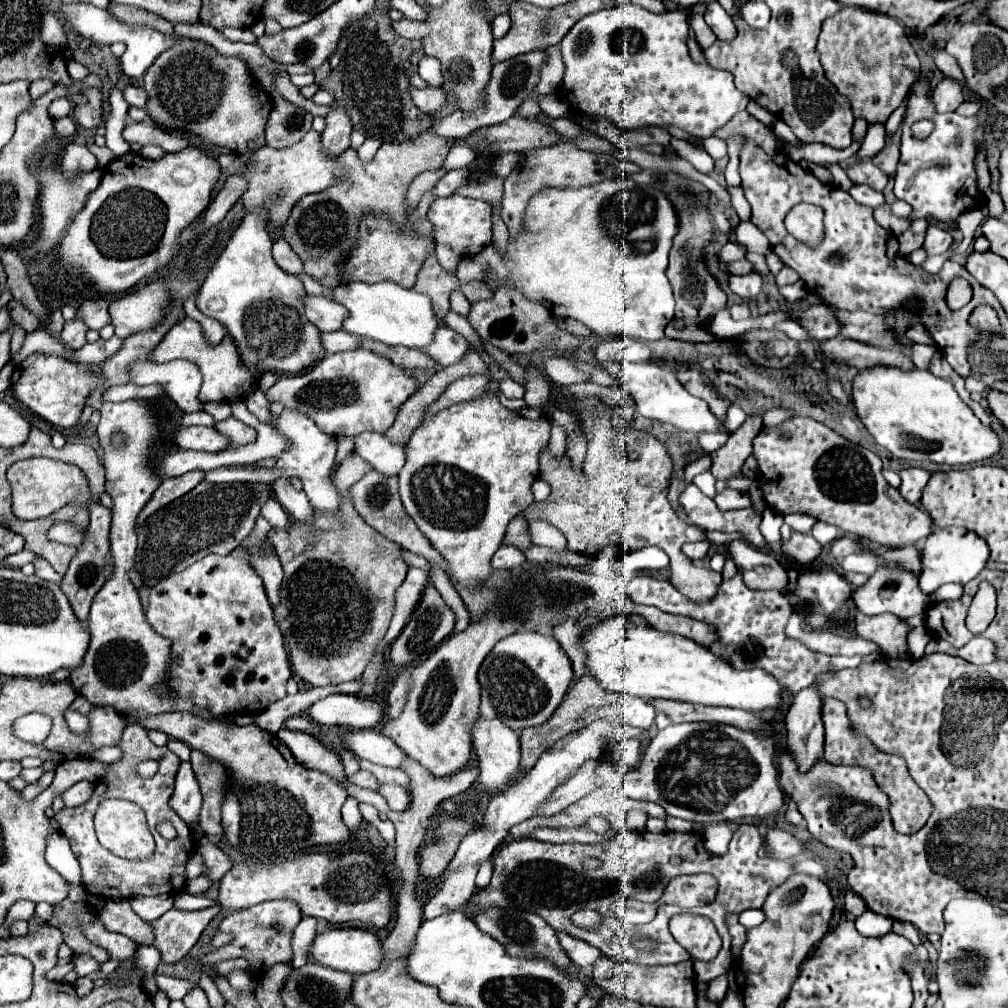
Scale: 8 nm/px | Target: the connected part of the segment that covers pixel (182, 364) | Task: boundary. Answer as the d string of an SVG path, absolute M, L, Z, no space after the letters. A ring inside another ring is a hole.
M182 359L170 363L134 363L130 375L134 375L132 383L136 385L160 385L184 413L202 411L202 403L198 401L202 373L194 363Z

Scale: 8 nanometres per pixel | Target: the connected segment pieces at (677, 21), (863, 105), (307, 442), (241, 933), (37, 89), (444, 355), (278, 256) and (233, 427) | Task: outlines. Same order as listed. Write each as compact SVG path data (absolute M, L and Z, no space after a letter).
M616 5L612 9L602 9L602 11L596 11L592 15L586 15L582 17L568 33L566 37L560 41L560 49L562 49L562 59L564 59L564 65L566 65L566 71L564 71L564 93L568 97L568 101L572 103L574 109L582 111L582 113L594 113L594 115L602 115L602 117L608 117L612 121L616 121L618 125L622 125L622 129L636 129L636 127L644 127L644 125L676 125L696 137L712 137L720 127L724 127L736 113L744 111L746 105L750 103L750 97L742 95L734 83L732 83L732 75L728 71L720 71L720 69L714 69L710 65L696 65L690 55L688 55L688 47L686 47L686 39L688 39L688 31L690 31L690 23L688 23L688 17L690 13L684 11L684 9L668 9L666 13L658 15L658 13L650 13L646 11L644 7L640 5Z
M842 7L840 15L822 23L818 53L826 77L852 101L854 117L864 117L868 123L886 121L920 75L920 61L904 35L902 23L886 19L886 15L870 15L860 7Z
M256 387L254 393L248 395L246 399L246 407L250 413L254 413L262 423L268 423L272 425L278 433L284 435L284 439L288 441L290 447L286 447L286 451L278 457L276 465L278 465L278 473L280 475L286 475L286 477L298 477L304 485L304 493L308 495L310 503L316 507L316 509L322 509L322 511L336 511L338 505L340 505L340 495L338 491L334 489L332 485L332 479L330 479L330 473L332 473L332 467L334 467L334 455L336 455L336 437L334 435L326 435L322 433L316 423L302 415L302 411L298 409L284 409L280 415L272 415L266 407L266 399L264 399L264 393Z
M265 901L258 903L254 907L236 911L232 915L228 915L222 923L220 923L220 931L232 933L234 941L230 945L224 945L222 949L208 953L206 959L210 963L222 961L222 959L232 959L232 957L246 957L252 965L254 975L266 971L270 965L274 963L288 963L292 959L292 949L290 949L290 939L292 939L292 931L294 927L300 923L300 911L298 907L294 907L294 903L290 901Z
M44 79L44 81L34 81L34 83L30 83L30 89L28 89L28 93L30 93L30 97L32 99L38 99L40 95L44 95L46 91L50 91L54 87L54 83L50 83L50 79Z
M438 327L432 343L426 345L422 349L422 353L426 351L426 355L432 361L436 361L440 367L446 367L446 365L458 363L462 359L462 355L466 353L466 349L468 349L468 341L462 335L458 335L452 329Z
M278 239L278 241L274 243L272 253L274 253L276 265L278 265L282 271L286 271L286 273L290 273L290 275L300 275L300 273L302 273L302 261L298 259L298 255L290 249L290 245L288 245L284 239Z
M230 417L226 421L220 421L214 425L214 429L222 435L226 435L230 439L230 445L228 447L242 447L242 445L248 445L248 443L254 443L256 441L256 431L248 425L244 425L242 421Z

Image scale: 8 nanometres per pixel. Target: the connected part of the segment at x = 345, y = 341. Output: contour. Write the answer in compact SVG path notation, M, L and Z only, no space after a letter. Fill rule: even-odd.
M336 331L336 333L322 333L322 345L324 345L324 353L340 353L340 351L350 351L358 347L358 337L350 335L346 331Z

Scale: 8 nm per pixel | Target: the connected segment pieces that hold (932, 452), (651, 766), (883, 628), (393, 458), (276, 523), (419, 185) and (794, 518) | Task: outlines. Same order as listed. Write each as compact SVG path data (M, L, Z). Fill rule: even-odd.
M890 365L864 369L852 381L852 405L858 421L874 441L904 461L966 465L990 459L1000 449L998 437L974 417L952 383L926 369L900 369Z
M682 723L682 725L670 725L670 727L662 729L662 731L658 731L658 735L650 741L646 753L642 755L638 767L628 771L628 775L626 775L626 795L630 799L658 803L658 805L664 807L666 815L672 815L672 817L680 817L680 819L686 819L686 821L700 821L700 819L704 819L706 825L722 823L722 821L740 821L740 819L748 819L748 817L766 819L768 815L774 815L784 805L784 797L786 797L784 789L780 789L780 783L778 783L778 763L776 763L774 757L776 757L776 745L772 743L772 735L760 737L754 731L730 727L730 725L724 725L724 723Z
M854 611L854 625L856 633L872 643L876 643L886 657L896 657L896 659L908 659L908 633L912 627L902 621L900 617L892 613L882 613L878 617L868 617L858 611Z
M366 431L356 437L354 451L362 459L372 463L372 467L378 469L378 473L398 475L400 469L404 467L404 459L406 459L404 447L406 447L406 443L394 443L386 435Z
M268 499L262 505L262 515L268 519L268 523L272 527L278 527L278 529L288 527L288 515L286 515L286 511L282 509L282 505L276 499Z
M438 169L438 171L426 171L424 175L418 175L418 177L410 183L410 187L408 187L408 191L406 191L406 205L408 205L408 209L416 209L418 203L420 203L420 199L422 199L422 195L424 195L426 191L430 191L442 175L444 175L442 169Z
M798 513L798 515L786 515L784 521L790 525L790 529L794 531L802 531L802 533L810 533L816 519L812 515L806 515L806 513Z

